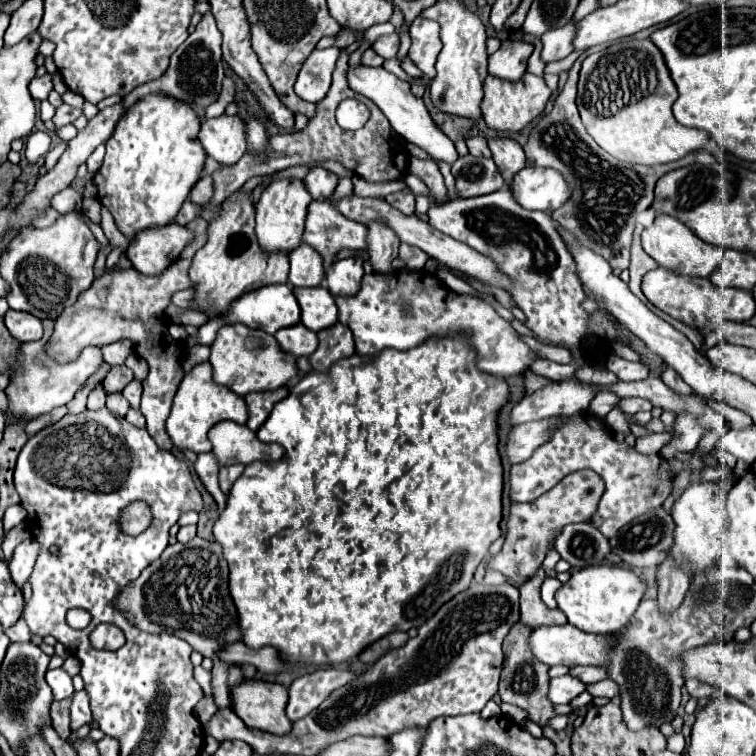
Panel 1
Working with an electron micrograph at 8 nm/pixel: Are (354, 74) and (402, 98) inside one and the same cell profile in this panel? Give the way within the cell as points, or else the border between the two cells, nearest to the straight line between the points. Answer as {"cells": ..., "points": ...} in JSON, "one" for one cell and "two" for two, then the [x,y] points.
{"cells":"one","points":[[360,85]]}

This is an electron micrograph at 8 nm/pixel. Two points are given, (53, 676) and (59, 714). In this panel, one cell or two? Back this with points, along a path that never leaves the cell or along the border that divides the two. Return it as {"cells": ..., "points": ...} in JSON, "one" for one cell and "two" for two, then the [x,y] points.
{"cells":"two","points":[[54,701],[61,701],[65,698],[72,697]]}

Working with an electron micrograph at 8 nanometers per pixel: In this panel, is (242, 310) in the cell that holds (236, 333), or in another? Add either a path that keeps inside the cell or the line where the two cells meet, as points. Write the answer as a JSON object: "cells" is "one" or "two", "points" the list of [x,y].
{"cells":"two","points":[[210,345],[215,341],[217,332],[223,326],[231,324],[244,324],[253,330],[262,330],[267,332],[267,334],[274,335]]}

